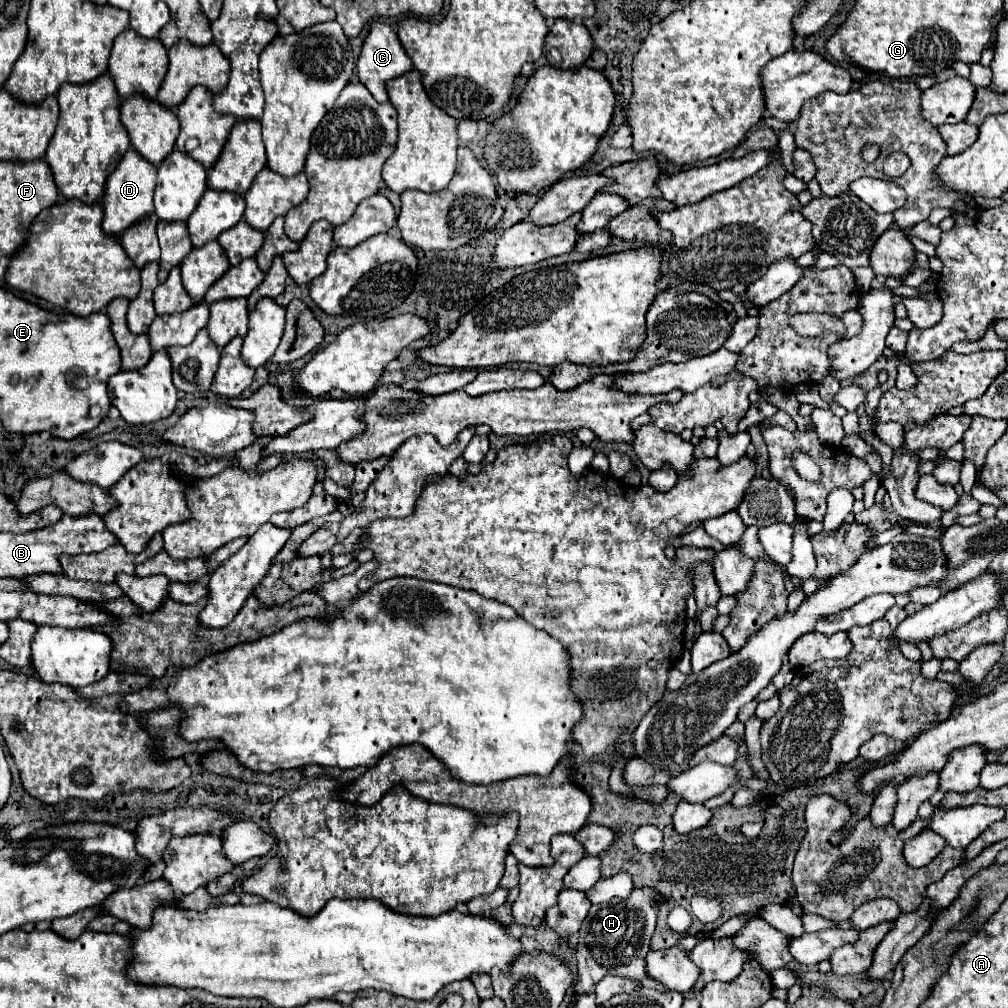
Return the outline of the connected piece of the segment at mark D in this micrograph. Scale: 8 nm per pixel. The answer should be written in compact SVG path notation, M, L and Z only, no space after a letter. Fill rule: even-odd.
M130 147L106 181L106 189L102 195L102 207L104 207L102 229L108 235L122 235L124 229L144 219L146 215L154 213L154 203L152 203L154 187L156 187L156 167L148 159L144 159L136 149Z

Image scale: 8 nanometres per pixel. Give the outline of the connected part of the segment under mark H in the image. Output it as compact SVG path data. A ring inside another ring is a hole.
M636 887L628 899L612 899L608 903L592 905L588 911L588 919L584 919L584 927L578 933L578 979L572 991L580 995L594 993L596 983L606 975L640 979L644 985L644 959L650 951L650 939L656 929L658 911L666 901L668 899L654 887Z

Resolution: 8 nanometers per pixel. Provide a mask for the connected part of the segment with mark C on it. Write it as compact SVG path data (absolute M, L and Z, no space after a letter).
M380 21L372 23L372 27L370 27L366 39L364 39L358 63L356 63L356 73L358 73L360 83L366 85L366 89L372 93L372 97L376 97L378 101L384 103L384 101L388 101L388 93L386 93L384 83L388 79L404 75L410 69L412 69L412 61L406 57L406 51L402 47L398 35L392 31L392 27L386 25L386 23L380 23Z

